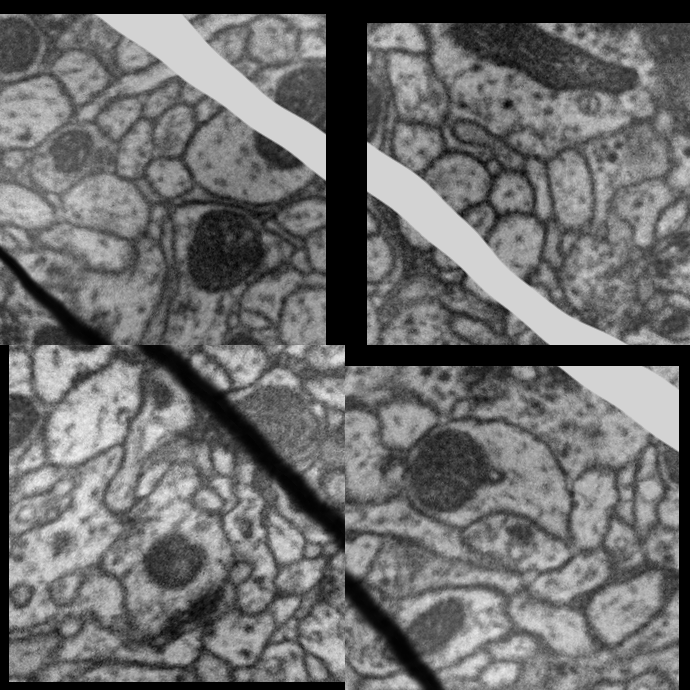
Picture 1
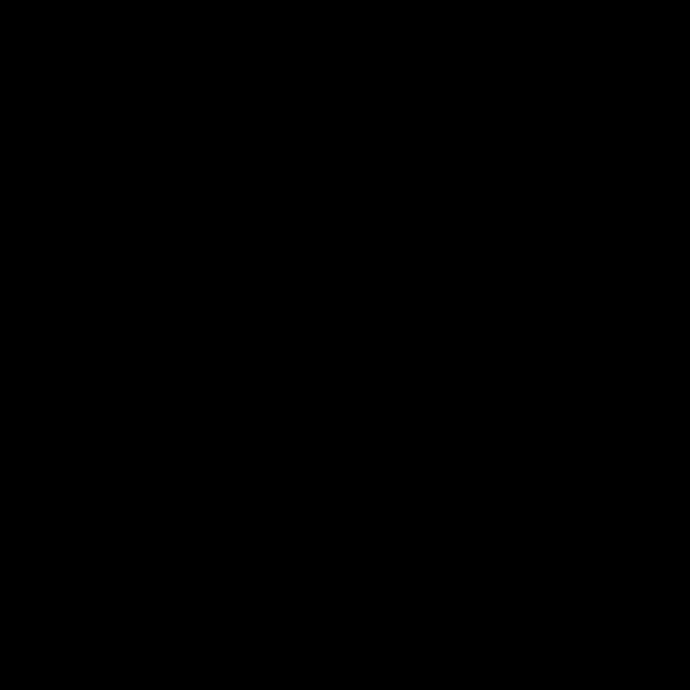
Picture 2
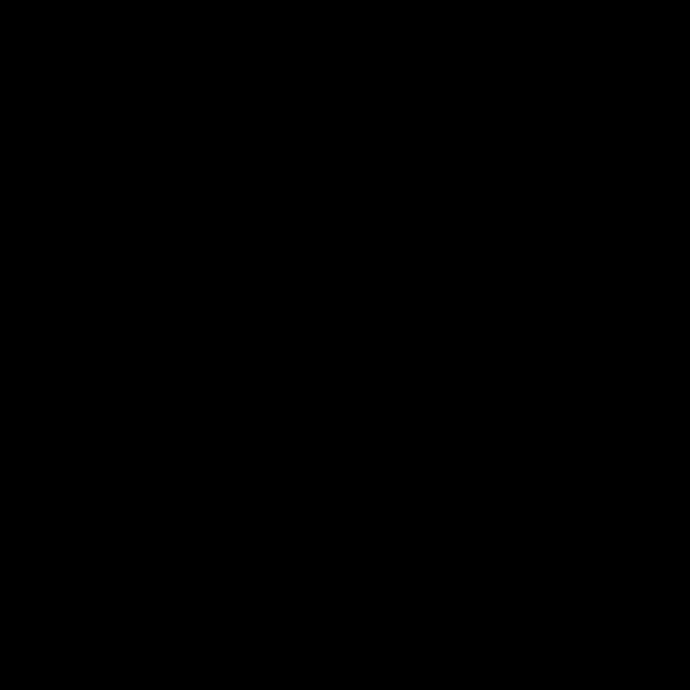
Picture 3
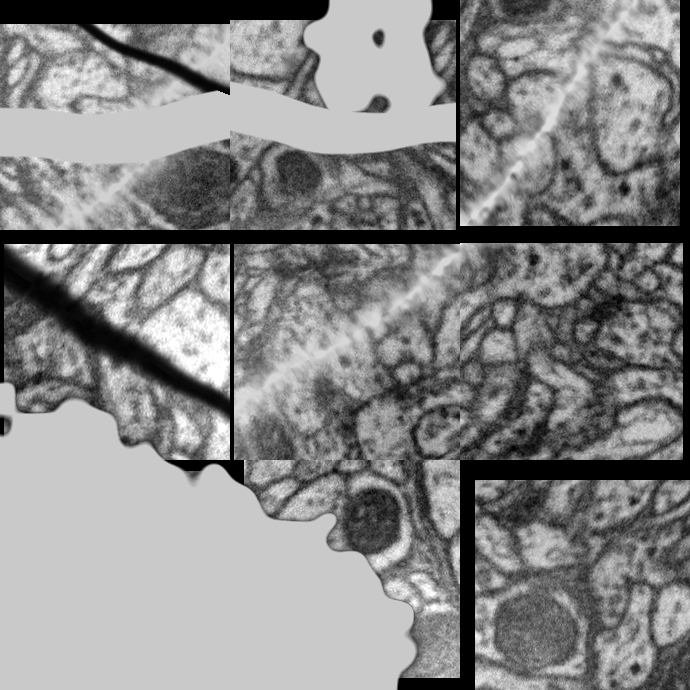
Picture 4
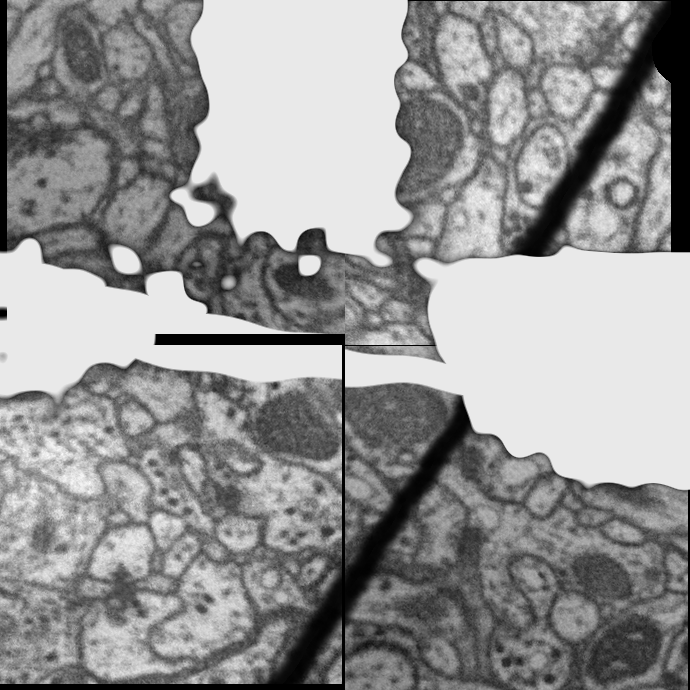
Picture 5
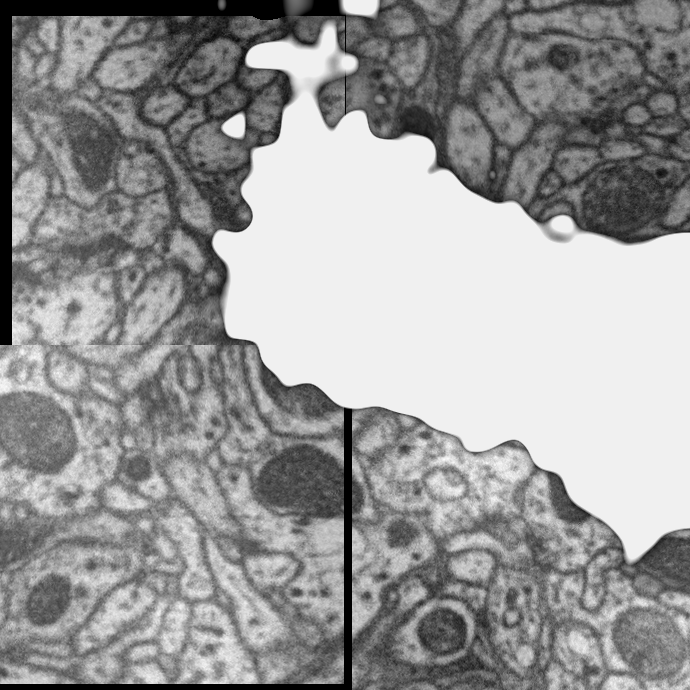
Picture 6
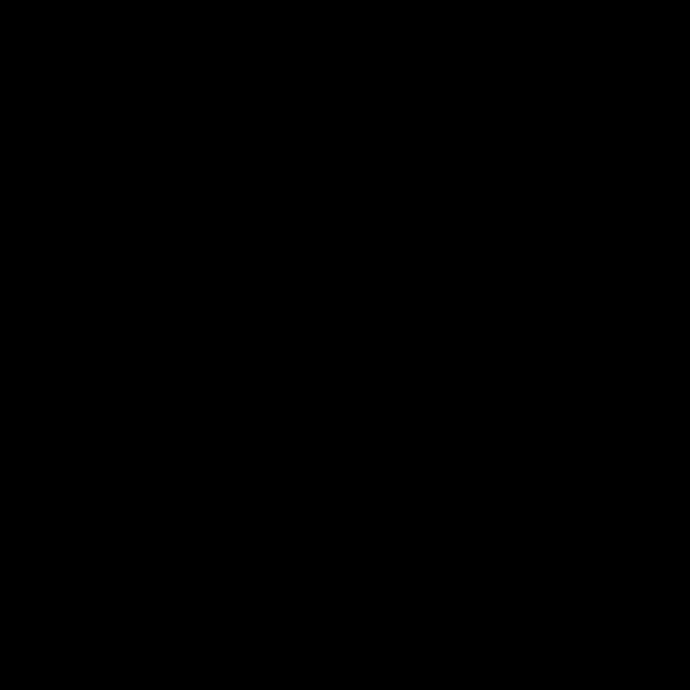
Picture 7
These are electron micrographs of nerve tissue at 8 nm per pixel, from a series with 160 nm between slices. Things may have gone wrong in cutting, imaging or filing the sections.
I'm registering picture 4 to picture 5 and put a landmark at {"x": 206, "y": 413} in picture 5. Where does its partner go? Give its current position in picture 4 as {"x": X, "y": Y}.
{"x": 9, "y": 218}

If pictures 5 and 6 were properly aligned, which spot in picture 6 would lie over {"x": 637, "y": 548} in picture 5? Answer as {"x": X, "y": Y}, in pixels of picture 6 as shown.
{"x": 688, "y": 617}

